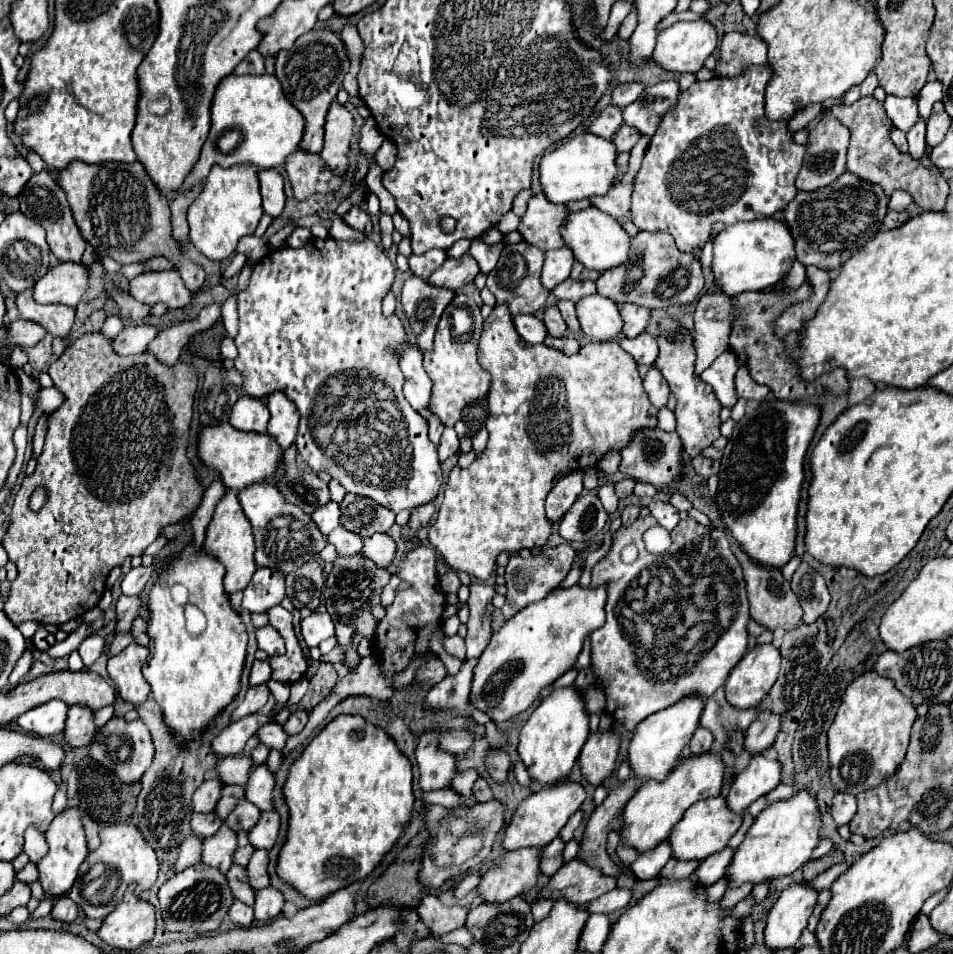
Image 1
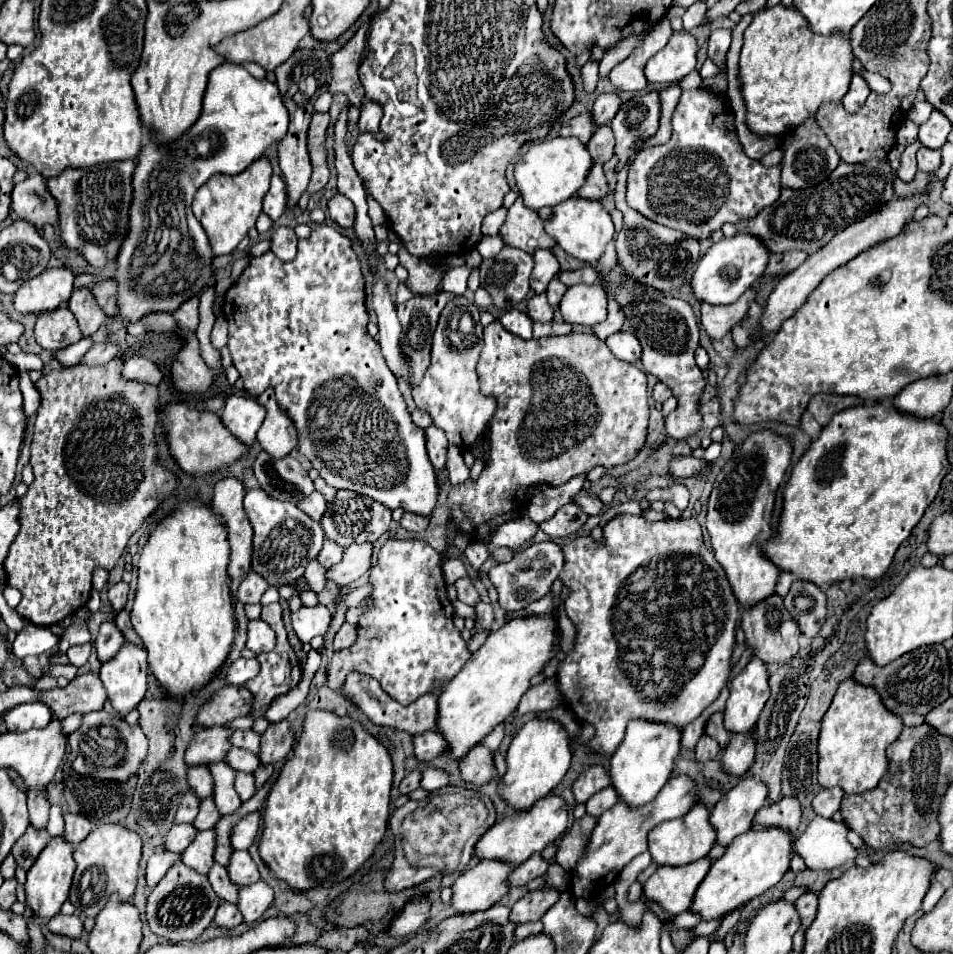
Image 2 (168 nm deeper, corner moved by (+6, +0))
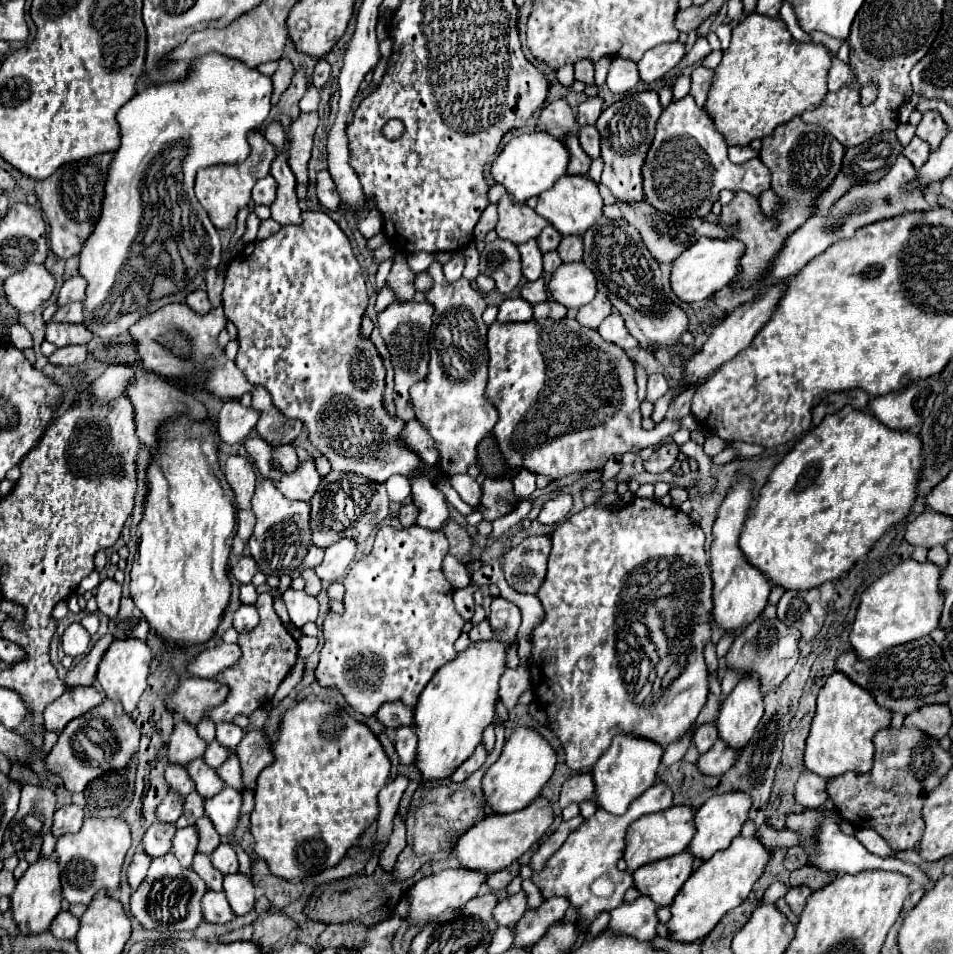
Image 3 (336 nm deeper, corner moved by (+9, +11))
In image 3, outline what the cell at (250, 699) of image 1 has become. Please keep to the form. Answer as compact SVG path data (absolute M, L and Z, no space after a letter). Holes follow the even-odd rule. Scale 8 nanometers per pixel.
M183 678L175 692L167 696L167 710L181 712L185 720L197 726L207 708L215 708L227 698L227 688L205 678Z

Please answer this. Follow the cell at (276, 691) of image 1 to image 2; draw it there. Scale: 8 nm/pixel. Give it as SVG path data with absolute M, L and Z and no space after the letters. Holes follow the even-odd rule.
M210 727L196 733L186 749L186 763L190 765L210 765L216 761L224 761L228 751L232 749L230 737L234 729L228 727Z

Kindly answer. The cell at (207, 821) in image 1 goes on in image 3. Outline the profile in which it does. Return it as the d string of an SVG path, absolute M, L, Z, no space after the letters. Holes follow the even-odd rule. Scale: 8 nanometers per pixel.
M159 822L151 824L151 828L147 828L143 836L143 852L149 854L151 858L167 854L175 830L177 830L175 824L159 824Z

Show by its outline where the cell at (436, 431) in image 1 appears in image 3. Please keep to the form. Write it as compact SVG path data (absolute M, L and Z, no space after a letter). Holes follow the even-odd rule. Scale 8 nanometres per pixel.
M395 302L391 306L387 306L381 314L379 314L379 330L381 336L387 344L387 350L391 354L391 362L393 362L393 370L395 370L395 416L403 422L409 422L415 418L415 414L411 412L411 398L409 398L409 388L415 382L421 382L427 376L427 366L429 366L429 348L427 348L427 334L431 330L431 316L433 316L433 308L431 304L423 302Z

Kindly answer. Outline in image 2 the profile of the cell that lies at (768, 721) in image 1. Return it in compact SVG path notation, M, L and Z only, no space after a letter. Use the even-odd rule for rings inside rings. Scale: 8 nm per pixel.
M734 733L724 749L722 757L724 771L742 777L754 763L754 751L756 751L756 741L752 733Z

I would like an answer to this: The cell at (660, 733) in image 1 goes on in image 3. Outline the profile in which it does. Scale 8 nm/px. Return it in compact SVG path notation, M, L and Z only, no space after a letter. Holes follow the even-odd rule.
M615 736L611 748L597 760L597 764L591 770L593 782L595 782L595 804L597 808L603 808L605 812L613 816L625 814L629 804L641 796L649 786L655 784L659 764L661 764L663 748L659 744L651 744L649 740L635 740L635 736Z

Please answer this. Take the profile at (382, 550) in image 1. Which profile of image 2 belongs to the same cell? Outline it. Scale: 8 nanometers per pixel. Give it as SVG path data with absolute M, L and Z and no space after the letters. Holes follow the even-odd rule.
M372 543L350 545L344 553L344 559L328 569L326 577L336 581L336 585L350 585L360 579L372 567Z

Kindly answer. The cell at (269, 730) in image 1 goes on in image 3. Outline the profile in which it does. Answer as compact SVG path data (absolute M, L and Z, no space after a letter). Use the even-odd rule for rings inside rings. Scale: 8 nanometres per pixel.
M217 722L215 724L215 740L221 744L221 746L225 746L225 748L237 748L237 744L241 742L241 738L243 738L243 730L239 728L239 726L235 726L233 722L229 724L229 722Z

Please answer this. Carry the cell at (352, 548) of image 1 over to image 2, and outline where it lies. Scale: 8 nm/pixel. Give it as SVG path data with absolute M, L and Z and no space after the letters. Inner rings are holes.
M326 539L324 547L322 547L320 555L318 555L318 561L324 567L332 567L332 565L336 565L342 559L342 555L344 555L344 547L338 547L336 541L332 541L332 539Z

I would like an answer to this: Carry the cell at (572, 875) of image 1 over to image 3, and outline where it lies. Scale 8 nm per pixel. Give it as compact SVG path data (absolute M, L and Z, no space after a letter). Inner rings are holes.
M519 892L519 894L507 896L505 900L499 902L493 910L493 918L495 918L497 926L511 926L511 924L519 922L519 918L525 914L525 910L527 910L525 892Z

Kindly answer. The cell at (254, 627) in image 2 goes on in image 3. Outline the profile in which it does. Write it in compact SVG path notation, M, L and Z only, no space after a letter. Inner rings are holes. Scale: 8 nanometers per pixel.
M241 604L239 610L235 612L235 618L233 618L233 626L237 632L247 632L247 630L255 628L257 622L259 622L257 608L249 606L249 604Z

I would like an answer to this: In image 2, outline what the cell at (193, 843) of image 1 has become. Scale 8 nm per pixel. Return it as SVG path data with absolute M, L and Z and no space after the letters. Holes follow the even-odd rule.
M158 851L148 859L148 869L146 869L146 881L148 881L148 889L156 887L158 881L168 873L168 869L172 865L176 865L180 861L180 853L174 851Z

